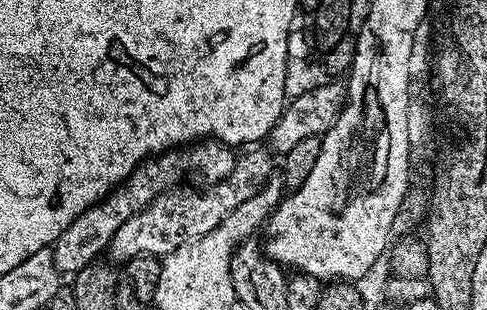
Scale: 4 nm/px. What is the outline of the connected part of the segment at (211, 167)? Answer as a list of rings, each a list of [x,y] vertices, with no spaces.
[[[207,140],[203,143],[193,144],[191,147],[181,148],[179,151],[169,151],[159,159],[149,159],[134,170],[121,185],[117,185],[103,201],[90,206],[62,235],[55,243],[56,268],[61,274],[75,275],[81,273],[88,265],[97,260],[99,253],[103,254],[108,248],[111,240],[114,239],[115,232],[118,231],[122,223],[136,213],[141,212],[151,204],[154,195],[163,193],[169,187],[175,186],[180,177],[180,172],[188,173],[191,169],[197,169],[205,177],[205,184],[216,184],[225,181],[233,173],[238,157],[231,146],[223,145],[218,141]]]

